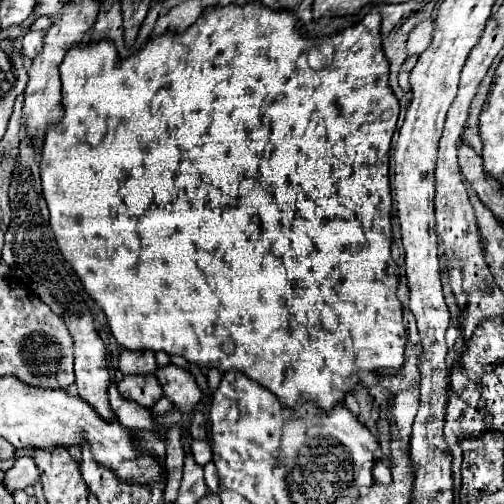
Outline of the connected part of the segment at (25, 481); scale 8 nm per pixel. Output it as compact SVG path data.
M19 456L15 460L15 466L5 472L5 480L3 480L7 490L11 492L25 490L27 486L33 486L37 482L39 482L39 470L31 456Z

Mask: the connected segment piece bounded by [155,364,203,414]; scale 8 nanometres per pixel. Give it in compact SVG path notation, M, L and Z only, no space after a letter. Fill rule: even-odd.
M169 364L165 368L157 368L155 376L163 386L165 398L169 398L169 402L179 406L183 414L189 414L203 396L195 378L179 366Z

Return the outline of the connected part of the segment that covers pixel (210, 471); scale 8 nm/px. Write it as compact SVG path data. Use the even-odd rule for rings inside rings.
M209 462L203 467L203 470L208 489L213 493L217 493L219 488L219 478L215 464Z

